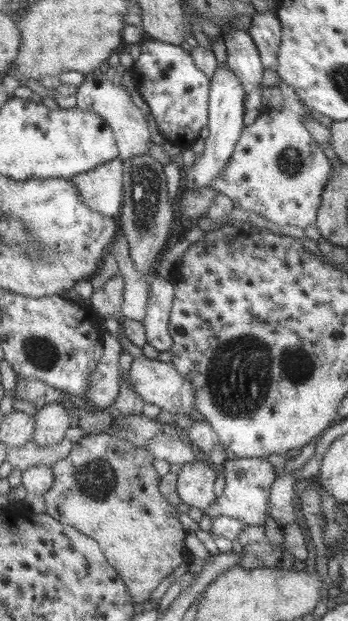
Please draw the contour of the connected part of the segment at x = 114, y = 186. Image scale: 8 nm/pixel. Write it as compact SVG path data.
M115 158L91 171L74 175L70 180L95 212L114 217L123 208L125 188L122 159Z

